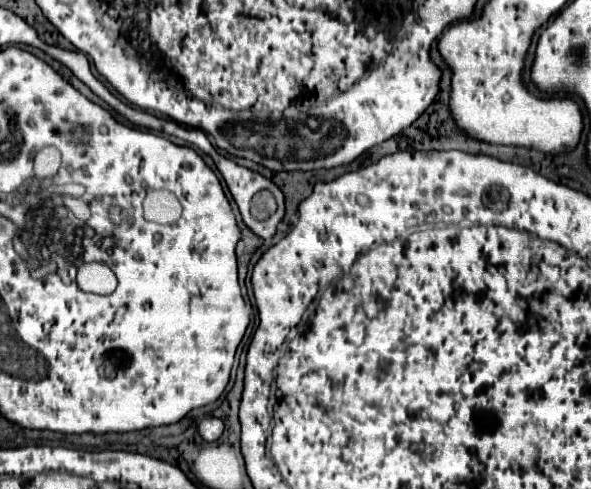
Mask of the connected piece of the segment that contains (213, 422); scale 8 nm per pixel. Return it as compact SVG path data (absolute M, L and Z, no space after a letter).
M203 418L199 424L199 432L207 442L215 442L223 434L223 430L225 430L225 424L219 418Z

